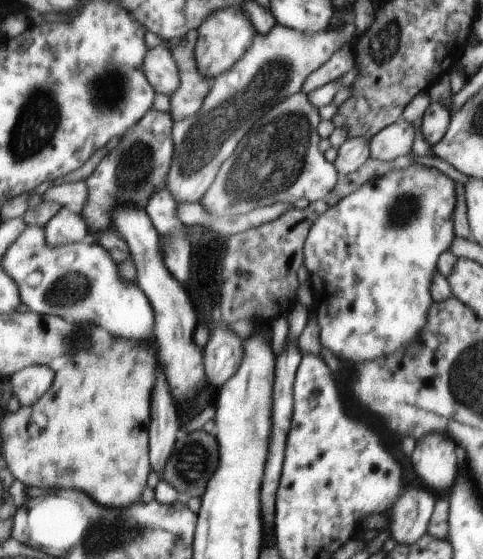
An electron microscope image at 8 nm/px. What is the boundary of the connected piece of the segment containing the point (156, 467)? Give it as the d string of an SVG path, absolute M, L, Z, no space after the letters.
M162 366L156 374L156 402L152 402L150 450L152 472L160 475L177 439L176 412Z

